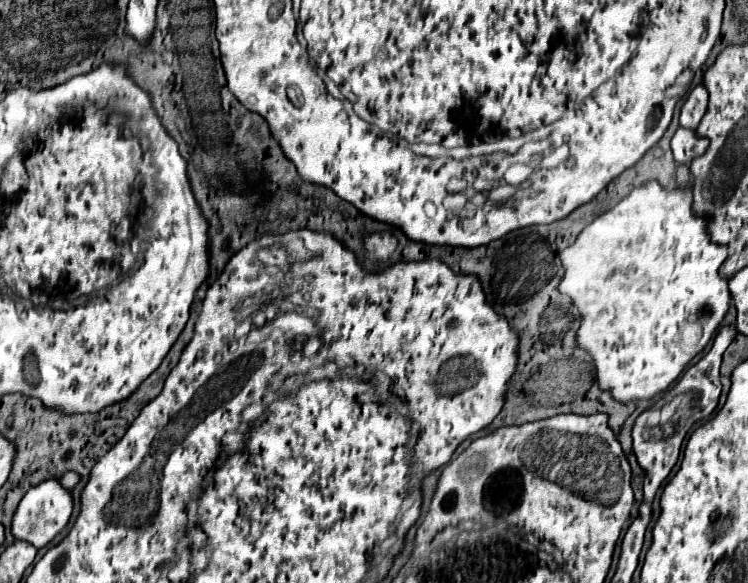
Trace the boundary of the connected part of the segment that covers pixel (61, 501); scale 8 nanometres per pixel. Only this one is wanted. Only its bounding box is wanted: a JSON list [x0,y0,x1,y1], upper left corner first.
[12,479,72,549]

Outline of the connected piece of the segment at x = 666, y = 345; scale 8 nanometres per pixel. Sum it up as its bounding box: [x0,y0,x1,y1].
[559,181,732,403]

